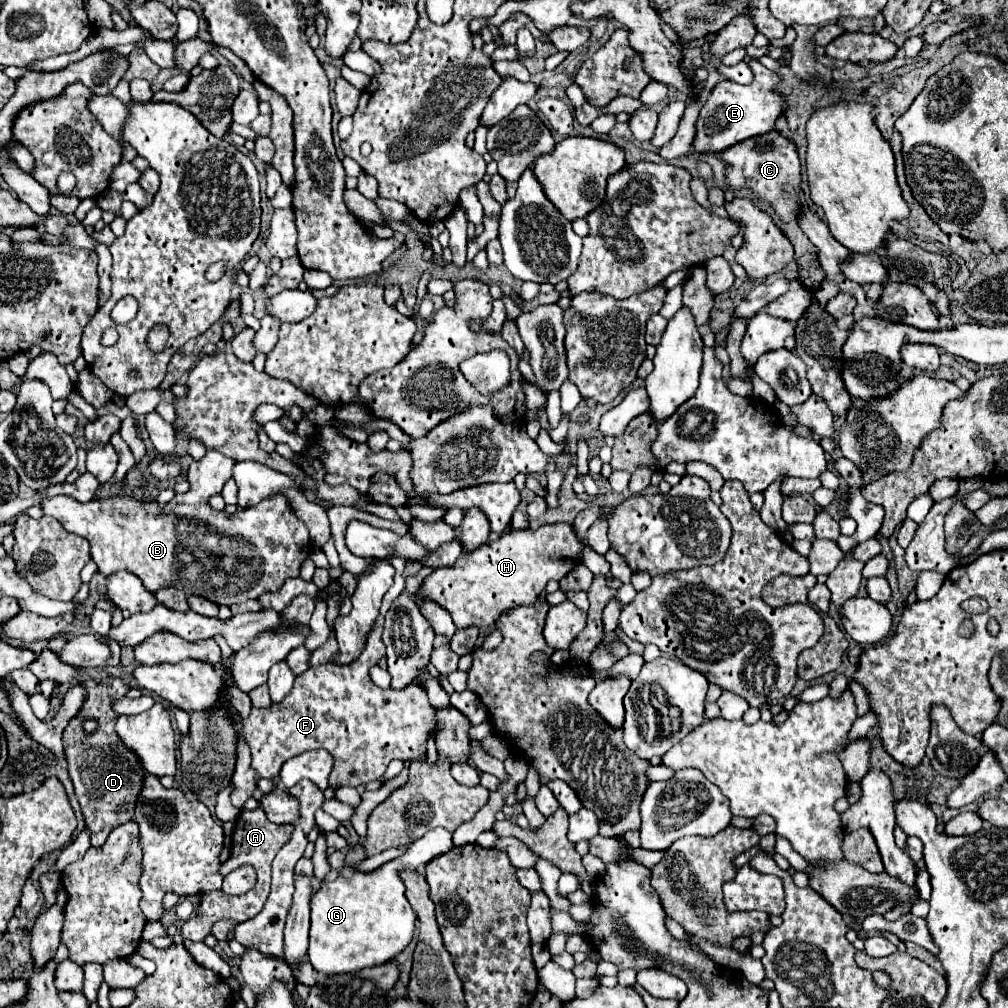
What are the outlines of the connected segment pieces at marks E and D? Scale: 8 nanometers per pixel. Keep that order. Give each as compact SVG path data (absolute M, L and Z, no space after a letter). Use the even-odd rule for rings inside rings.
M757 59L751 61L751 71L755 79L749 85L739 85L733 81L721 81L715 85L695 123L695 129L697 129L693 139L695 153L699 155L721 153L727 147L733 147L749 137L769 133L773 129L775 121L781 117L785 107L785 97L775 89L781 79L775 71L765 69Z
M109 677L101 681L93 681L93 679L85 681L85 689L87 689L87 701L63 731L63 747L65 747L65 759L71 769L75 795L81 805L85 825L91 833L91 847L101 847L105 845L109 833L115 827L133 819L133 809L137 803L137 795L141 791L145 771L137 763L137 757L121 743L119 735L113 729L117 721L117 713L111 709L113 699L115 695L117 699L123 697L131 687L121 679ZM89 717L97 719L99 723L93 735L85 735L81 727L81 723Z

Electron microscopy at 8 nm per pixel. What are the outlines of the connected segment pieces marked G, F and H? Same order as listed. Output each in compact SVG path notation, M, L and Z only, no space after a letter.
M437 827L413 841L403 855L371 873L353 873L351 877L339 875L333 881L325 881L310 901L309 961L313 969L325 975L337 975L395 959L411 943L417 919L405 897L400 872L406 868L421 869L453 847L452 834Z
M379 614L377 629L369 635L367 645L361 657L349 665L333 665L325 663L321 667L311 667L295 679L293 691L283 699L283 703L273 703L269 709L253 709L247 719L243 719L243 739L251 749L251 767L263 779L273 781L281 765L303 751L325 749L335 757L335 767L329 775L331 785L367 785L375 779L383 779L387 765L393 759L411 761L425 753L425 745L429 735L435 735L435 709L431 707L427 693L419 685L405 687L403 691L395 689L381 689L369 679L369 669L379 663L385 656L385 645L381 641L385 615Z
M567 523L557 525L543 525L537 529L525 529L525 531L511 531L507 535L501 535L497 541L487 541L477 551L461 553L459 559L449 567L439 567L431 575L425 577L421 591L425 599L435 601L443 609L449 611L453 623L457 629L465 627L493 627L495 619L517 605L529 605L537 599L537 595L545 589L547 581L551 579L563 579L575 565L581 563L581 549L585 545L577 541L575 531Z

